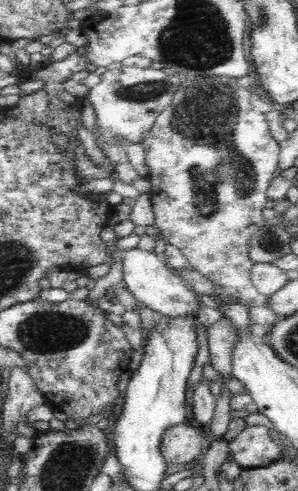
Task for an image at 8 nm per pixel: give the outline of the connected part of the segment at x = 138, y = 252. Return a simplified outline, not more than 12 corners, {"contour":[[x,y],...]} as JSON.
{"contour":[[124,249],[122,284],[160,315],[197,315],[197,293],[158,253]]}

